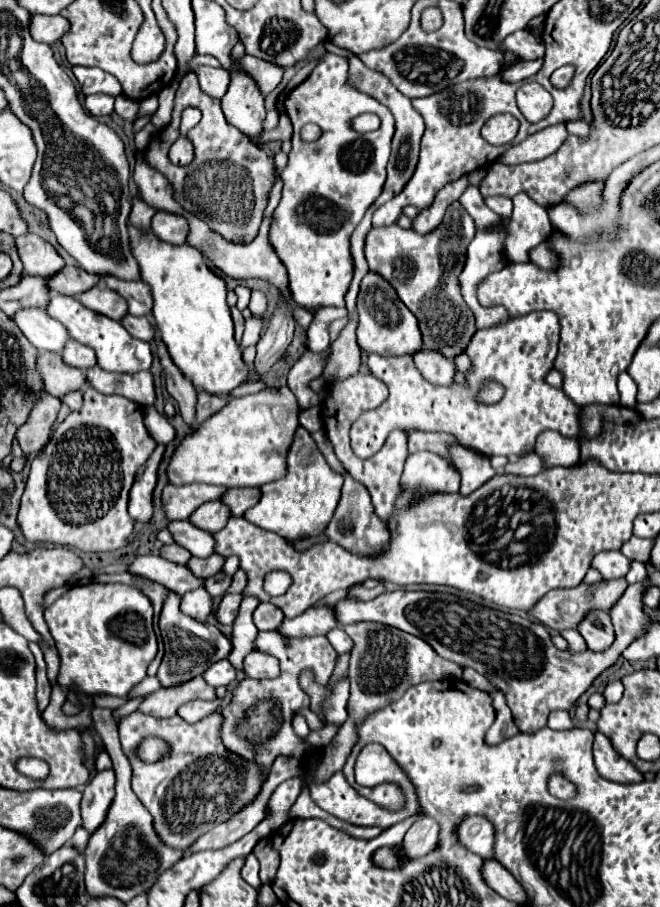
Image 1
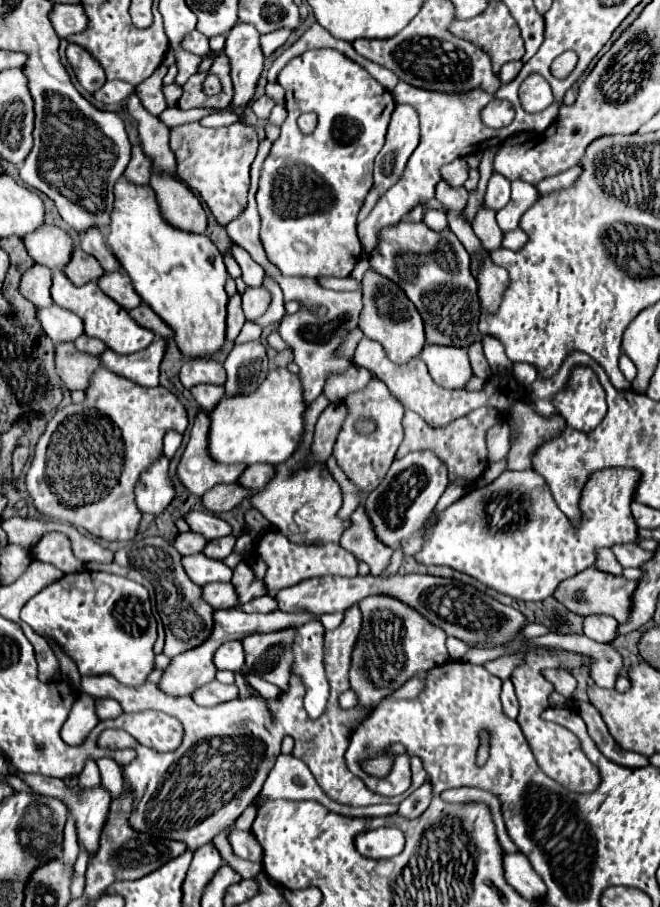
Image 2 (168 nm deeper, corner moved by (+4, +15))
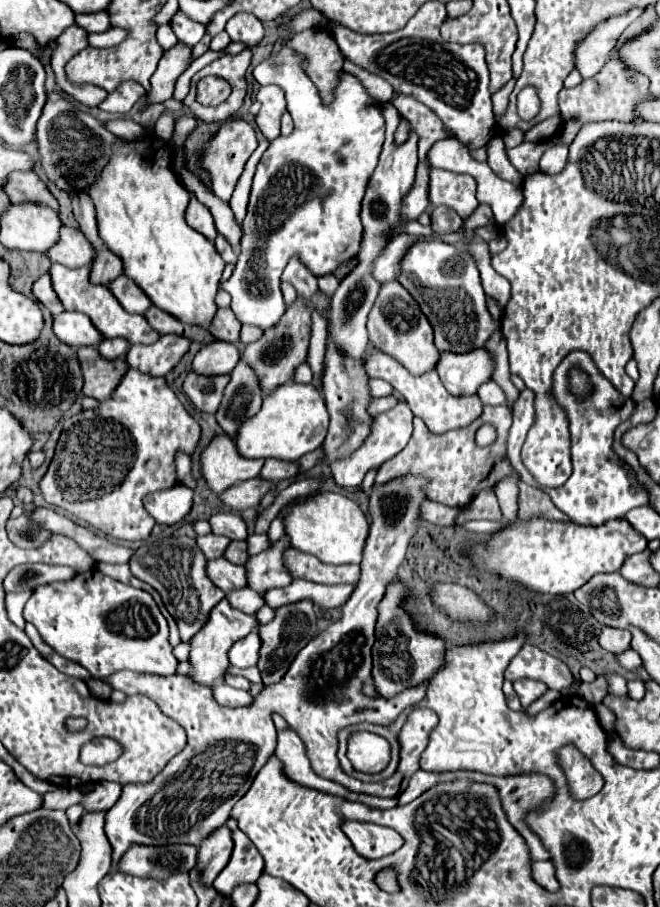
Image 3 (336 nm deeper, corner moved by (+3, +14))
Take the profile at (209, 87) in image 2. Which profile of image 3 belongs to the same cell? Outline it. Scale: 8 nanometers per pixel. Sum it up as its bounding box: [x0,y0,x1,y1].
[197,76,231,106]

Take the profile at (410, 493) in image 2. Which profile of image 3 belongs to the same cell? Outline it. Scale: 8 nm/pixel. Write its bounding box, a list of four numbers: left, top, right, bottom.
[103,474,429,870]

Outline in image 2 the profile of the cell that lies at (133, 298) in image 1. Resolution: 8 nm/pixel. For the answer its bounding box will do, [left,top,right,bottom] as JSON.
[80,229,120,271]

